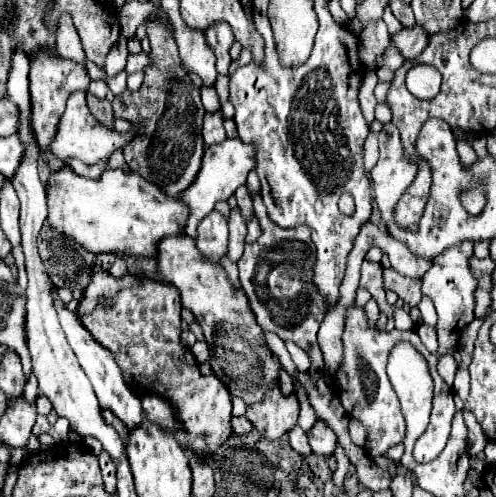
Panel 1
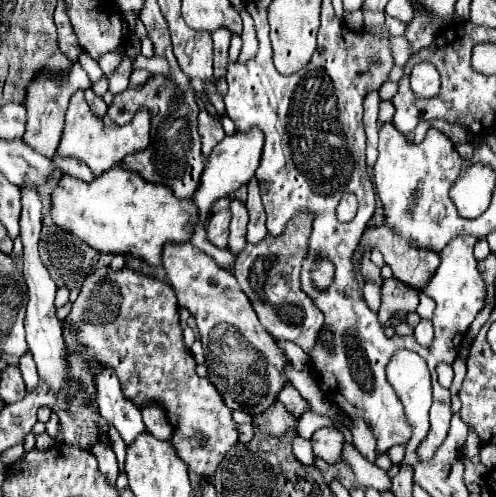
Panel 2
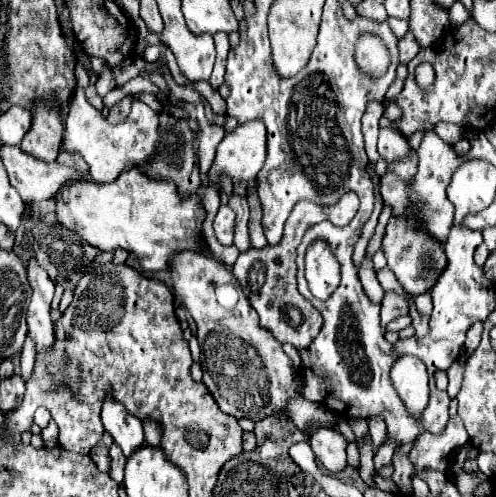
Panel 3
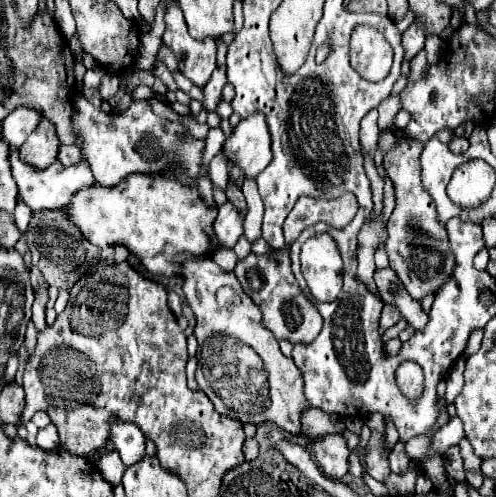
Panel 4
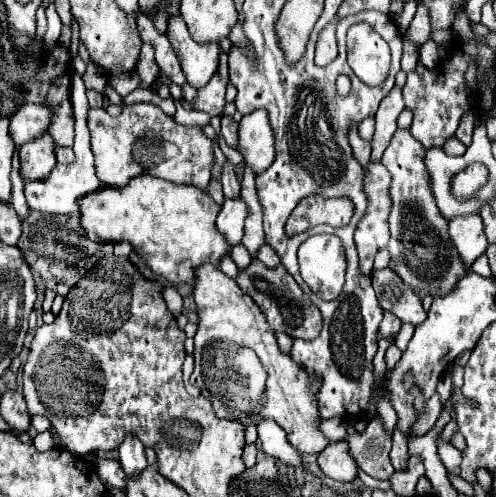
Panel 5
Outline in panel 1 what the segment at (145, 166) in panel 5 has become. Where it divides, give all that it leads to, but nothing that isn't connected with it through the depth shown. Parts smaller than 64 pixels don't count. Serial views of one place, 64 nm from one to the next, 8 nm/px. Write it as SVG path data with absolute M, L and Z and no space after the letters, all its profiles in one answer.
M80 90L80 92L74 92L68 102L66 102L66 110L58 122L58 130L56 130L56 136L52 138L50 142L50 150L56 158L60 160L70 160L70 158L78 158L86 164L96 164L98 160L102 158L108 158L114 150L118 148L124 148L132 136L136 134L136 126L132 126L132 132L130 134L120 134L116 130L108 130L106 126L102 126L88 110L86 106L86 92Z

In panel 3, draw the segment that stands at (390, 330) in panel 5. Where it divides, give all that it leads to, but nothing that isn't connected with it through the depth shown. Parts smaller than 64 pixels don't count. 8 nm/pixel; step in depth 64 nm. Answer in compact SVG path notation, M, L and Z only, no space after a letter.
M386 292L384 300L382 300L382 326L386 326L390 320L394 320L402 314L408 314L410 302L412 302L412 296L408 296L408 294Z

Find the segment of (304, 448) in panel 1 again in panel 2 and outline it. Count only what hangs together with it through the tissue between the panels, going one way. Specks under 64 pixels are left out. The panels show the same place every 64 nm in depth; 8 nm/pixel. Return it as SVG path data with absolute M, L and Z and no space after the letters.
M296 436L292 440L292 450L294 450L294 456L300 458L300 462L304 462L304 464L312 464L314 462L310 440L304 440L302 436Z

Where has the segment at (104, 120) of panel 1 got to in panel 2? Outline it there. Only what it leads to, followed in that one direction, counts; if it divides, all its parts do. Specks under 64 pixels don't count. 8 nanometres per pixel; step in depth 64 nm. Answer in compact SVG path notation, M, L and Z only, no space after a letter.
M90 88L86 90L86 100L88 100L88 106L92 108L92 112L94 112L96 116L100 116L100 118L104 118L104 116L106 116L106 112L108 112L106 102L104 102L102 98L98 98Z

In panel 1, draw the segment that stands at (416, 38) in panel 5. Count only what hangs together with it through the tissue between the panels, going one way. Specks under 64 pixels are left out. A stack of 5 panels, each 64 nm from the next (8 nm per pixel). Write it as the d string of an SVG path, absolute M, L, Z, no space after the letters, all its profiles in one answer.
M388 46L386 52L384 52L384 58L382 58L382 66L390 68L390 70L396 70L396 68L400 68L402 62L404 62L404 58L400 58L400 54L396 52L396 48Z

